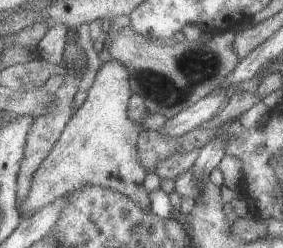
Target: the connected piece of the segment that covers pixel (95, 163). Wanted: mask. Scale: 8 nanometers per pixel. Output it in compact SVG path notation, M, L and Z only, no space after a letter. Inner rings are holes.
M111 58L101 65L86 101L70 119L57 145L34 175L26 200L18 206L23 217L35 215L60 197L79 191L86 185L108 187L129 196L144 210L152 210L150 193L144 186L149 172L141 165L138 154L143 126L131 120L128 112L134 93L130 79L130 71L120 61Z

